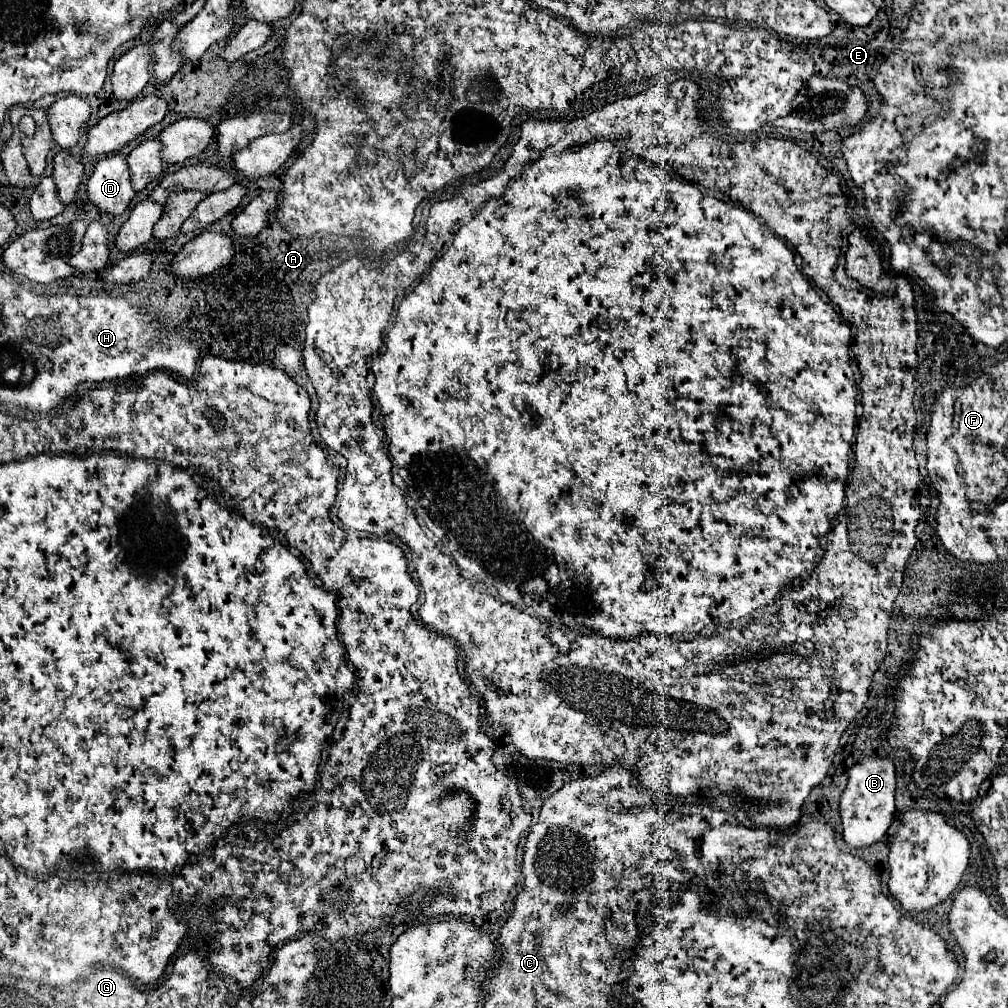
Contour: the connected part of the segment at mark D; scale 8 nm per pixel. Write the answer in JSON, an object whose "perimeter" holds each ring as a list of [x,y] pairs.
{"perimeter":[[[113,153],[101,159],[87,183],[89,199],[105,213],[123,213],[131,203],[135,189],[127,171],[127,155]]]}

